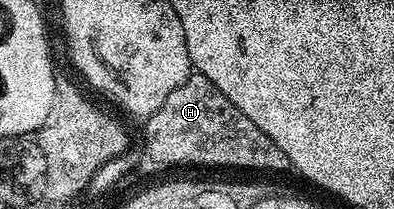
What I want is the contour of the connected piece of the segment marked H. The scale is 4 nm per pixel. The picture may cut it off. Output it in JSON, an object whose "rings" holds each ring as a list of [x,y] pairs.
{"rings":[[[197,72],[191,73],[190,78],[184,80],[180,88],[176,88],[176,92],[170,93],[168,100],[164,100],[164,104],[160,104],[160,108],[156,108],[156,112],[152,112],[149,118],[145,119],[144,126],[144,143],[155,149],[155,158],[161,158],[165,162],[223,162],[258,167],[284,167],[288,160],[288,156],[280,152],[279,146],[269,136],[264,136],[264,132],[260,132],[260,128],[256,128],[256,124],[252,124],[252,120],[248,120],[248,116],[244,116],[244,112],[240,112],[240,108],[236,108],[232,100],[228,100],[228,96],[224,96],[224,92],[220,92],[220,88],[212,84],[212,80]]]}

